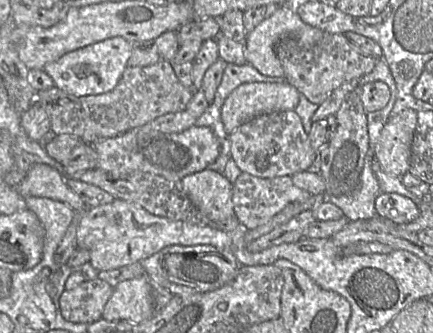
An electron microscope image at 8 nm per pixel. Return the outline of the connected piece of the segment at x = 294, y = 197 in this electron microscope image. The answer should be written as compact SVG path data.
M241 172L233 187L234 215L244 228L250 230L268 222L289 203L305 202L310 196L309 192L294 185L292 176L261 178Z

